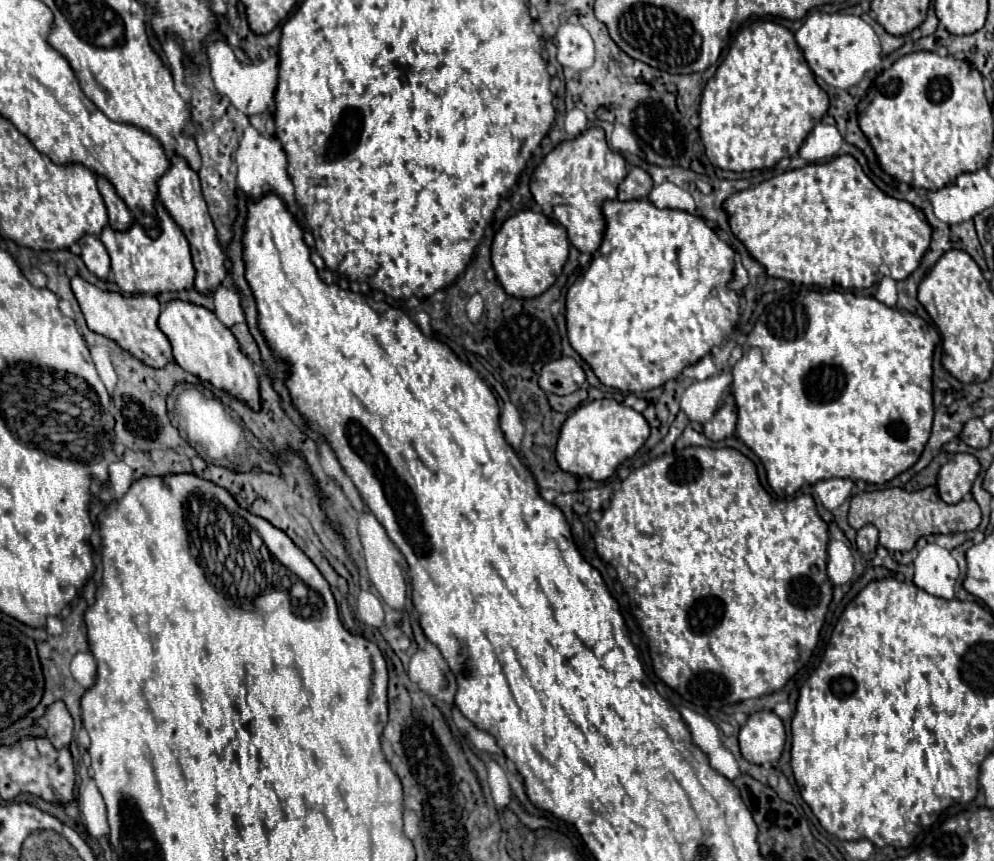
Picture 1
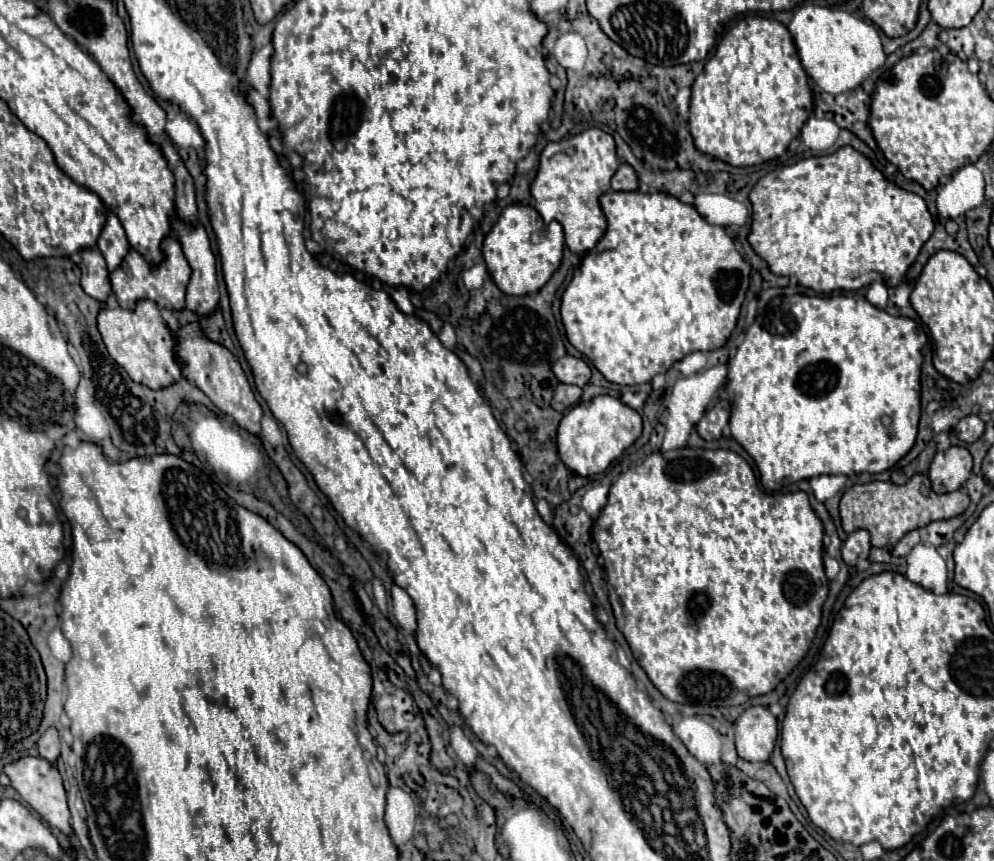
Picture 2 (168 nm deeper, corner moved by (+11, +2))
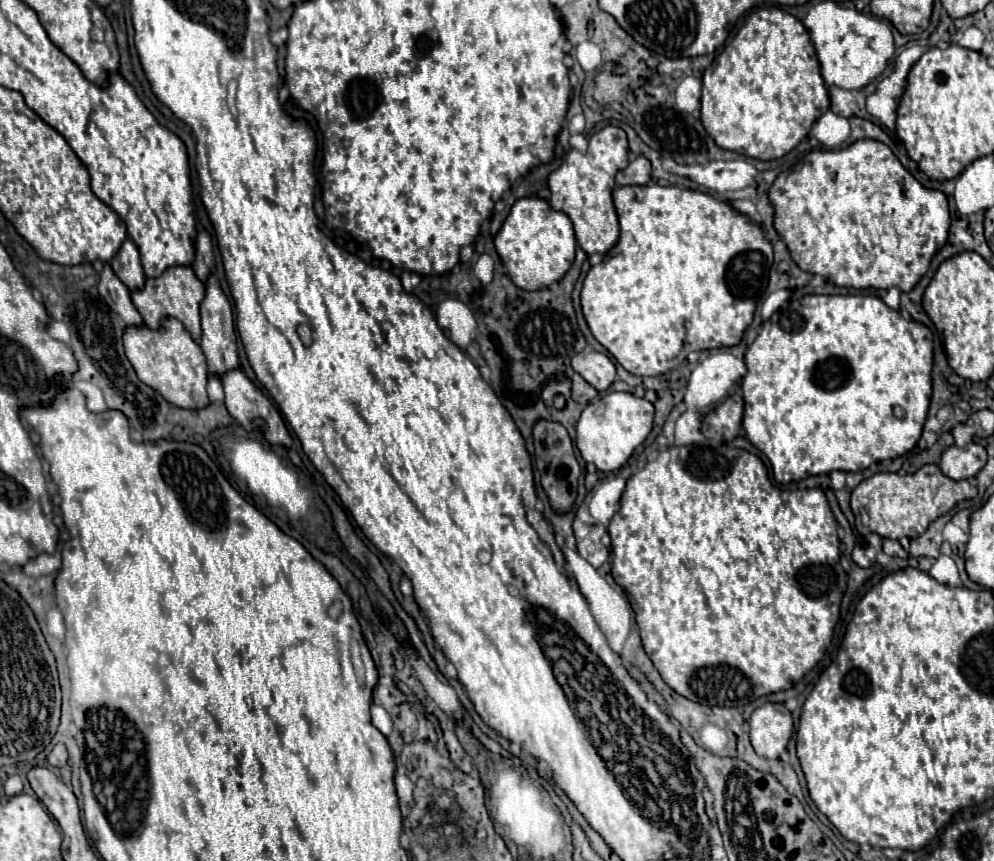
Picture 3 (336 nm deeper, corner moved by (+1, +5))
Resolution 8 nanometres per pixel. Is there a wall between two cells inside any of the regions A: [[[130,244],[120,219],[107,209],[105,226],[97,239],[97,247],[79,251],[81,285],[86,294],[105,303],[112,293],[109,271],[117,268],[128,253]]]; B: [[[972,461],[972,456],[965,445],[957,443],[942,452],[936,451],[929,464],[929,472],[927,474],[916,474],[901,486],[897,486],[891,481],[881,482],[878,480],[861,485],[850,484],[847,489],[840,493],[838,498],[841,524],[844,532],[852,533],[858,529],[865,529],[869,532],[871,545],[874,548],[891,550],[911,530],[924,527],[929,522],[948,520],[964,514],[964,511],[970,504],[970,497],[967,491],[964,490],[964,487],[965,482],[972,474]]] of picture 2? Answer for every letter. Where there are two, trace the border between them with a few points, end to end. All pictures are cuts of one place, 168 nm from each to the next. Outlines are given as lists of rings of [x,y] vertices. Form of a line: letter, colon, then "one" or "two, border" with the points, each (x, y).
A: two, border (97, 247), (105, 259), (106, 267), (109, 270)
B: two, border (927, 474), (930, 488), (935, 493), (947, 493), (955, 489), (963, 489)

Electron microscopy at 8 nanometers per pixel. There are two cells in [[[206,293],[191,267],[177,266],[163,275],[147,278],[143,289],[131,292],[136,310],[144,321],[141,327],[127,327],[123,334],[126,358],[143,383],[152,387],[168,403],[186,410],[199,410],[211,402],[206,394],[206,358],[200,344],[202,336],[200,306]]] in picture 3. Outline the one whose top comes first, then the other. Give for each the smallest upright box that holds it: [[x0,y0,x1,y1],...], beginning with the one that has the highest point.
[[131,266,206,342],[123,319,211,410]]

